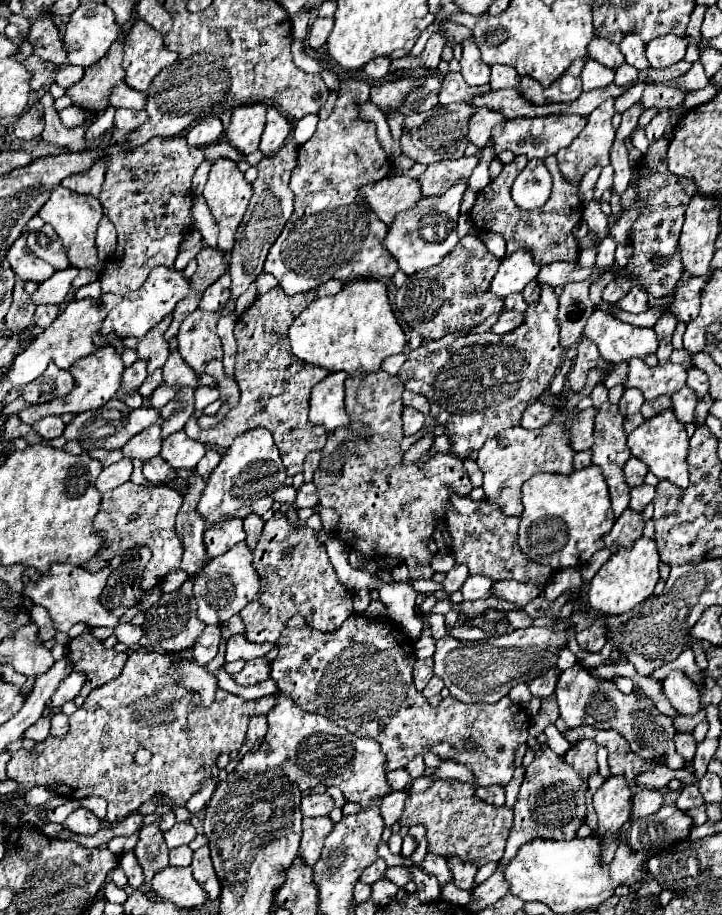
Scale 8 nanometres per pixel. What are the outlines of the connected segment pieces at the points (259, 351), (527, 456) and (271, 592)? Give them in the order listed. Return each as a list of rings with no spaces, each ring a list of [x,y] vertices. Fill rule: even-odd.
[[[331,279],[329,283],[309,293],[301,293],[295,297],[285,295],[281,287],[275,287],[269,293],[257,297],[255,303],[237,319],[237,325],[235,325],[235,339],[237,339],[235,381],[241,391],[239,405],[231,409],[213,429],[201,429],[197,425],[197,419],[191,417],[185,425],[185,433],[207,447],[229,449],[237,435],[243,435],[249,429],[265,427],[273,433],[273,439],[277,441],[277,447],[281,451],[281,457],[289,475],[299,473],[303,467],[305,455],[309,451],[323,449],[327,441],[325,429],[311,425],[307,419],[309,393],[313,385],[317,385],[321,379],[327,377],[327,369],[321,369],[317,365],[297,359],[291,351],[287,329],[301,315],[301,311],[309,307],[309,303],[313,303],[319,297],[335,295],[341,289],[343,289],[343,283],[337,279]]]
[[[559,407],[557,411],[553,411],[553,419],[545,427],[539,427],[535,431],[523,427],[509,427],[501,431],[501,435],[487,439],[477,457],[477,465],[483,471],[485,501],[497,505],[505,515],[519,517],[523,511],[519,501],[521,485],[533,473],[549,471],[549,473],[569,475],[573,471],[573,455],[575,455],[575,451],[569,449],[569,425],[573,419],[577,419],[577,415],[579,415],[577,407]]]
[[[275,511],[265,523],[253,551],[253,567],[261,579],[261,593],[239,613],[245,623],[245,639],[251,643],[275,643],[287,619],[297,611],[305,613],[305,621],[319,631],[335,631],[353,613],[355,595],[337,581],[325,547],[315,539],[315,531],[311,527],[293,527],[281,511]],[[287,547],[293,551],[285,557],[283,549]]]

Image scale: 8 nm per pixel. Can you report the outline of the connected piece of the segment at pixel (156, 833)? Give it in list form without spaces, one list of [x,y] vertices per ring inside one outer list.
[[[153,823],[153,825],[145,825],[139,833],[139,841],[137,845],[133,847],[133,853],[137,857],[137,861],[141,863],[143,867],[143,873],[145,873],[145,885],[149,887],[149,883],[153,881],[153,875],[157,871],[163,871],[165,865],[169,865],[169,849],[163,841],[163,833],[157,829],[159,825]]]

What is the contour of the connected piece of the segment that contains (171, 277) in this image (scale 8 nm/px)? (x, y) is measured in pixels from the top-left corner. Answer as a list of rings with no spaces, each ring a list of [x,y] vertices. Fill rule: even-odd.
[[[153,267],[149,273],[145,285],[141,285],[137,291],[131,291],[129,295],[123,297],[123,301],[109,311],[101,325],[101,335],[107,335],[115,331],[119,337],[133,335],[133,337],[143,337],[151,327],[155,327],[165,315],[169,315],[177,301],[185,299],[189,295],[189,279],[183,275],[183,271],[177,271],[175,267]]]

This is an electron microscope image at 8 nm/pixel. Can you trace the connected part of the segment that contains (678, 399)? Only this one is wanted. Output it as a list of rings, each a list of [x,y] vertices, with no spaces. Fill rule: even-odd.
[[[683,387],[679,391],[675,391],[675,395],[671,397],[673,401],[673,411],[675,411],[675,417],[681,421],[681,423],[693,423],[693,413],[695,413],[695,405],[697,405],[697,395],[689,389],[689,387]]]

